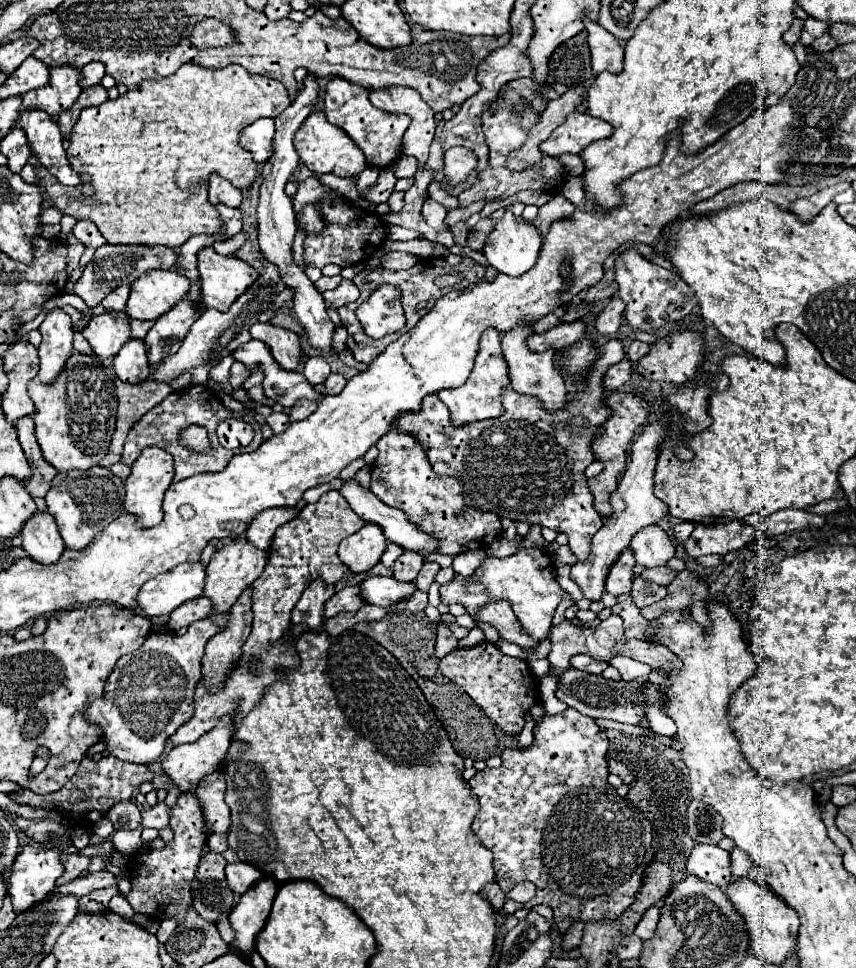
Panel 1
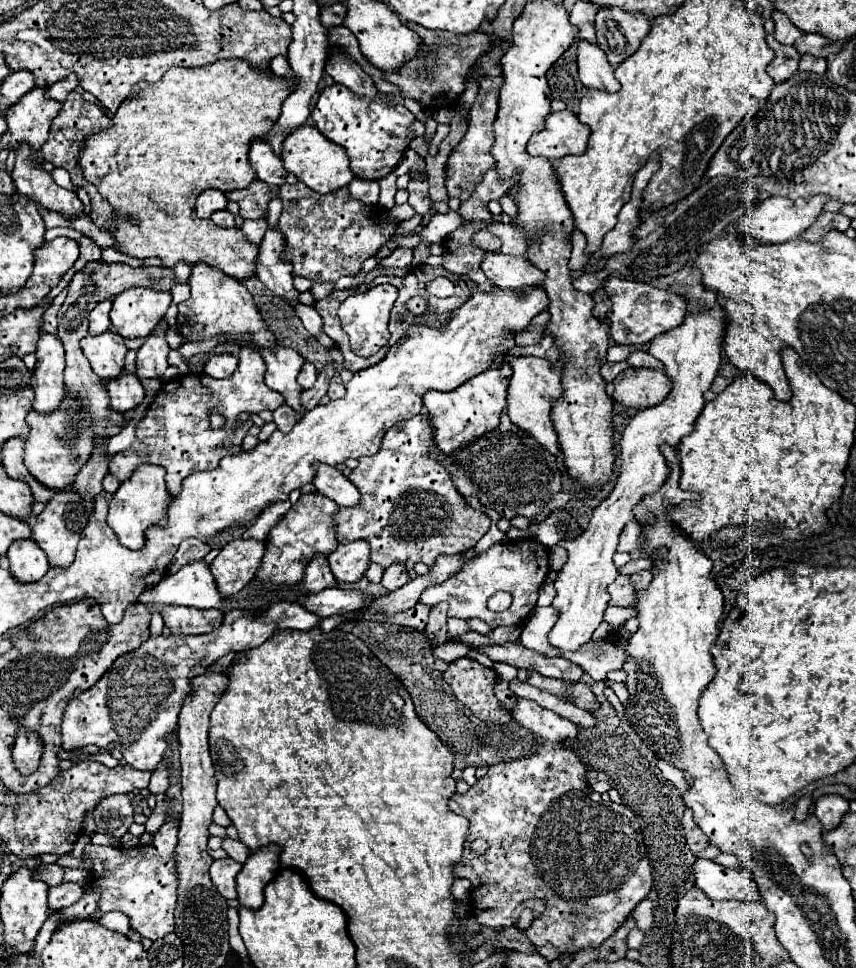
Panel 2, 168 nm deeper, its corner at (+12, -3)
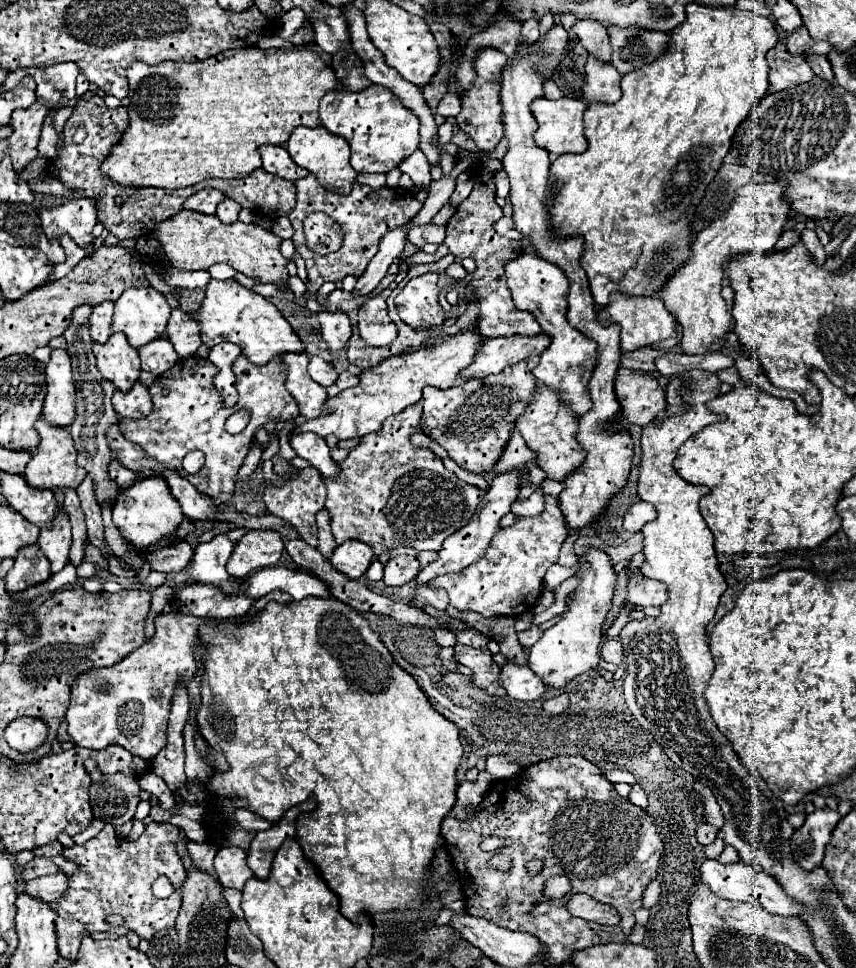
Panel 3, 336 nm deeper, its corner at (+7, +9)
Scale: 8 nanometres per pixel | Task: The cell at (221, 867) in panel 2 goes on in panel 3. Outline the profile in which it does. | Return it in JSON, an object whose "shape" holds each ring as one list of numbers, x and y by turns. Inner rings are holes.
{"shape":[[221,847,215,857,215,869,223,887,243,889,245,881,253,877,247,865,247,853,239,847]]}

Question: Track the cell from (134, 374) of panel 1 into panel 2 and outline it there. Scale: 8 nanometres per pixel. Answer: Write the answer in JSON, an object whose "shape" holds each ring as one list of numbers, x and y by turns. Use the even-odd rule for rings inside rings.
{"shape":[[124,369,120,377,108,381,108,395,110,395,110,407,118,409,120,413,126,413,144,399,144,387,134,373,128,373]]}

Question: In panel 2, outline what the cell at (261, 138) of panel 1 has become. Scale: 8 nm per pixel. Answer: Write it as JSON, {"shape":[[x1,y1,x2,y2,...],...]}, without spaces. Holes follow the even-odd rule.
{"shape":[[262,139,250,143,250,153,248,153,250,165,256,171,256,177,268,185,284,185,284,183,296,183,296,175,286,171,282,161,278,157,274,157,272,149,268,143,264,143]]}

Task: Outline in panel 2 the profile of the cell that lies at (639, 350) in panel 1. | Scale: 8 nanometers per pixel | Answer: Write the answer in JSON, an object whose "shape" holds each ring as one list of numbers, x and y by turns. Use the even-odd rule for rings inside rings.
{"shape":[[634,351,628,359,626,359,626,363,630,365,630,367,660,367,662,363,658,363,648,351]]}

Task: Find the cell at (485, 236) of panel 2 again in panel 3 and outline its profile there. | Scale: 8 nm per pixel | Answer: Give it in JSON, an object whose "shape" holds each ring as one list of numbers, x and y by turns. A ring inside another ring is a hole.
{"shape":[[501,217,501,219,497,221,495,229,497,229,497,233,499,233,499,235,503,235,503,237,521,239,521,233,515,229,515,225,513,225,513,219,511,219,511,217]]}

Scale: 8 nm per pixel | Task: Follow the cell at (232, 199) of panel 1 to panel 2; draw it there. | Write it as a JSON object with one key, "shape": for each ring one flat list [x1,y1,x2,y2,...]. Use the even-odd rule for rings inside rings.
{"shape":[[206,189,196,199,196,213,198,213,198,217,208,219,214,211,226,209,226,205,228,205,228,199,226,199,226,195,222,191,218,191,218,189]]}

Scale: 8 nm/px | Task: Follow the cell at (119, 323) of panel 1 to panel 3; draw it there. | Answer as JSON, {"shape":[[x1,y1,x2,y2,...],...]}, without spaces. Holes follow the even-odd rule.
{"shape":[[123,333,111,335,105,345,93,345,93,355,105,381,111,381,117,391,131,391,133,383,139,379,141,365,137,351,127,345]]}

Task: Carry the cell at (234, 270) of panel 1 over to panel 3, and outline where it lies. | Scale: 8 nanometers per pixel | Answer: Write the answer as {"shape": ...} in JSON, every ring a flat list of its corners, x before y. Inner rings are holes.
{"shape":[[211,279,207,285,207,295,203,299,201,311,193,315,193,319,199,319,201,339,209,349,223,341,235,343,241,347,243,355,253,365,267,365,273,357,305,351,301,339,295,335,295,331,279,313,279,309,265,297,253,293,251,289,241,287,233,279,227,279,227,281]]}

